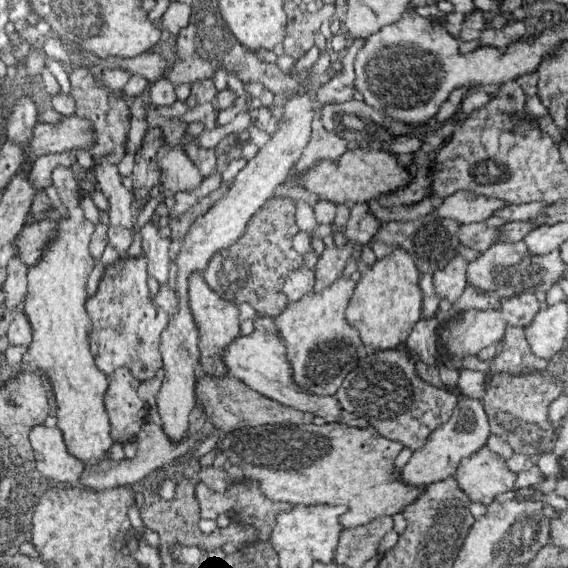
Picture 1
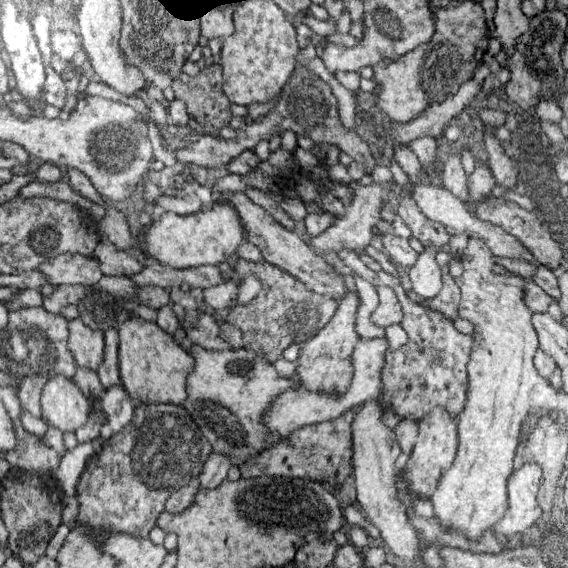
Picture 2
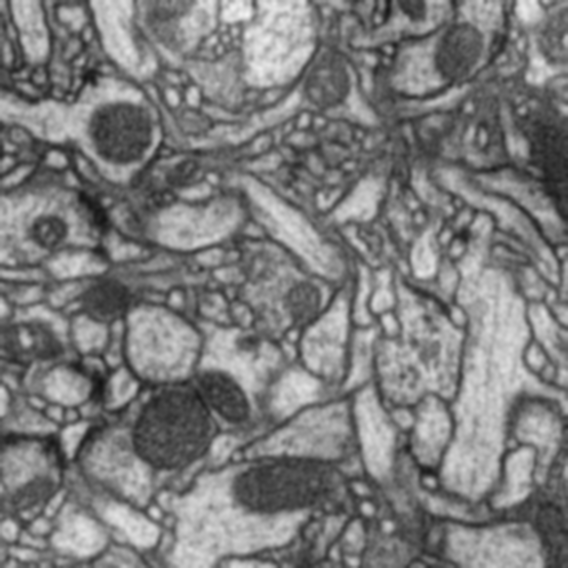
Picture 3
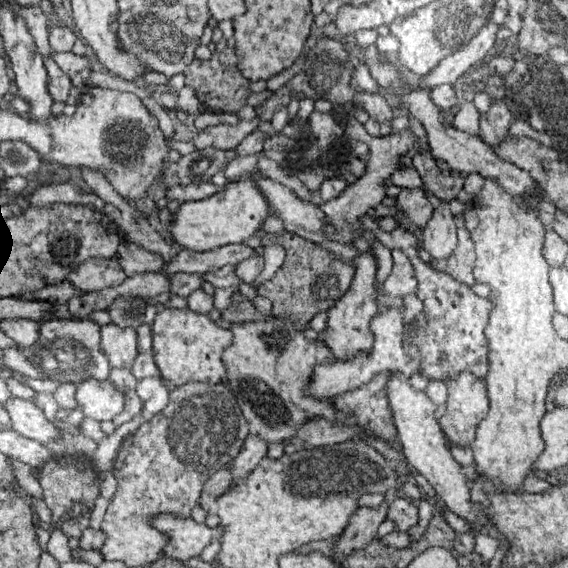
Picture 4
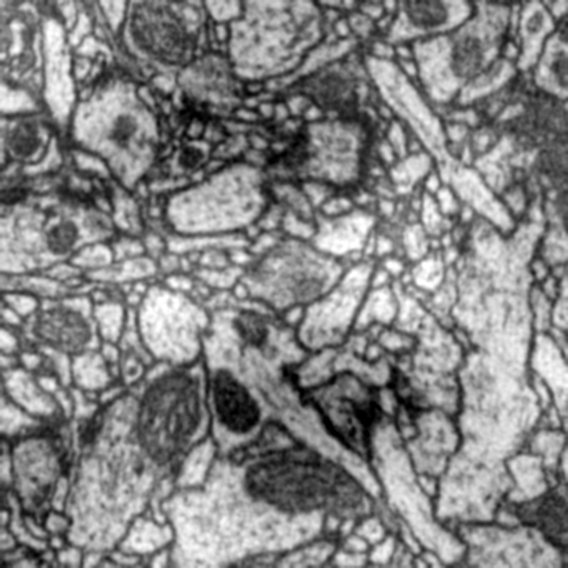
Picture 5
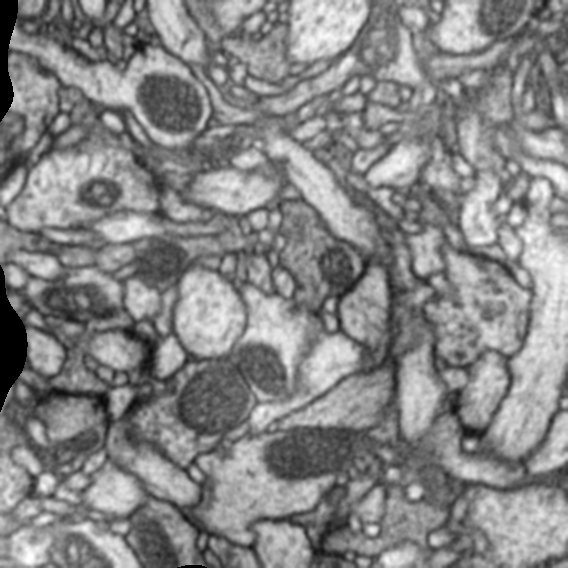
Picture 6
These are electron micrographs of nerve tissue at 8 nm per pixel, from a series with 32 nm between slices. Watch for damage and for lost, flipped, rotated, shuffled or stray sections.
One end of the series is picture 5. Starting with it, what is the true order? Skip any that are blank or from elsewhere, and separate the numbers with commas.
5, 4, 2, 3, 6, 1

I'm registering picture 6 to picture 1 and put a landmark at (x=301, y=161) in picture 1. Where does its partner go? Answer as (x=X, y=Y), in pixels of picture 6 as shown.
(x=273, y=171)

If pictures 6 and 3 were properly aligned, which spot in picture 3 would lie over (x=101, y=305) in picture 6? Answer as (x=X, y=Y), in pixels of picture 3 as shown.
(x=45, y=342)

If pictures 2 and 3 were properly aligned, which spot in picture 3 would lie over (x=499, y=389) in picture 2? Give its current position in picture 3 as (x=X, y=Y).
(x=492, y=382)

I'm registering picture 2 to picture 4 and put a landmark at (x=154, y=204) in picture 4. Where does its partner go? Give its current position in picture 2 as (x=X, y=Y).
(x=138, y=210)

